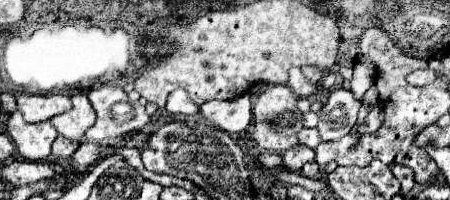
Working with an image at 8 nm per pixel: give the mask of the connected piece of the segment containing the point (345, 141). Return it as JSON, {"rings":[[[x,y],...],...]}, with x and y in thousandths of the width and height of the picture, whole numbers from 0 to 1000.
{"rings":[[[780,675],[758,685],[753,705],[709,715],[709,735],[700,745],[700,765],[704,765],[700,805],[709,815],[709,835],[713,835],[713,855],[718,855],[727,815],[736,815],[736,805],[744,805],[744,795],[762,785],[762,775],[771,765],[771,745],[776,745],[776,735],[784,735],[784,725],[789,725],[789,685],[780,685]]]}

